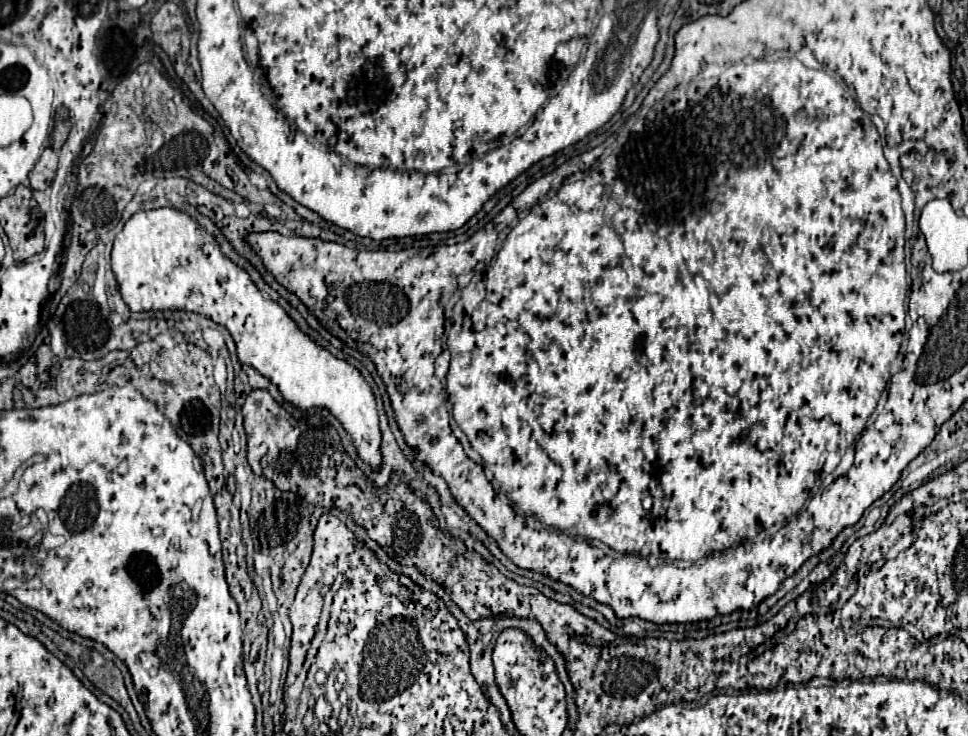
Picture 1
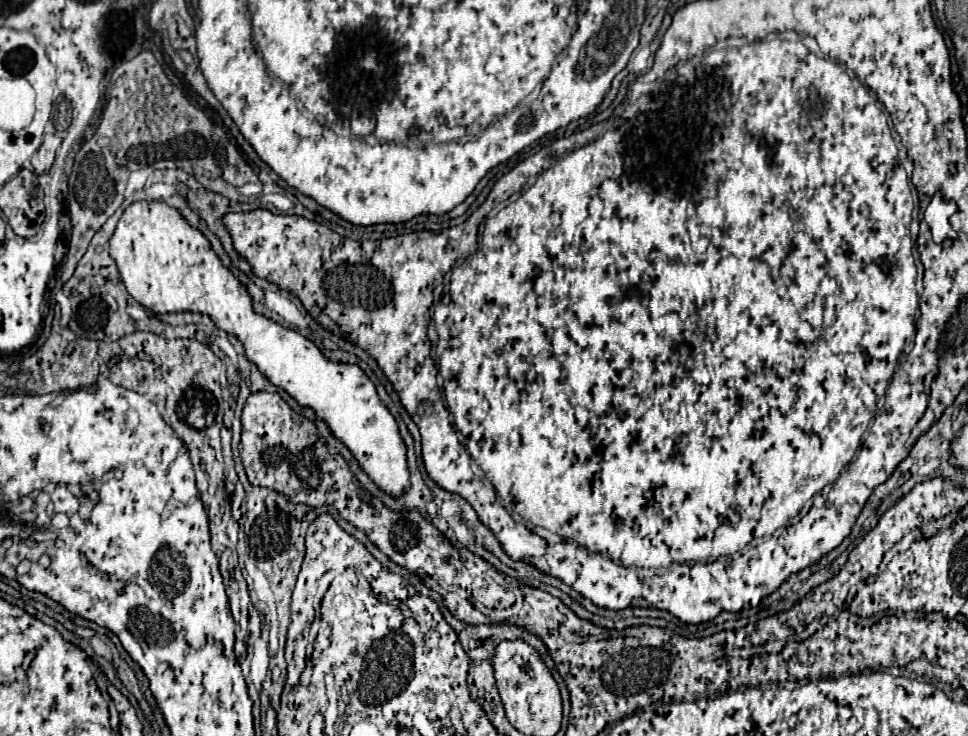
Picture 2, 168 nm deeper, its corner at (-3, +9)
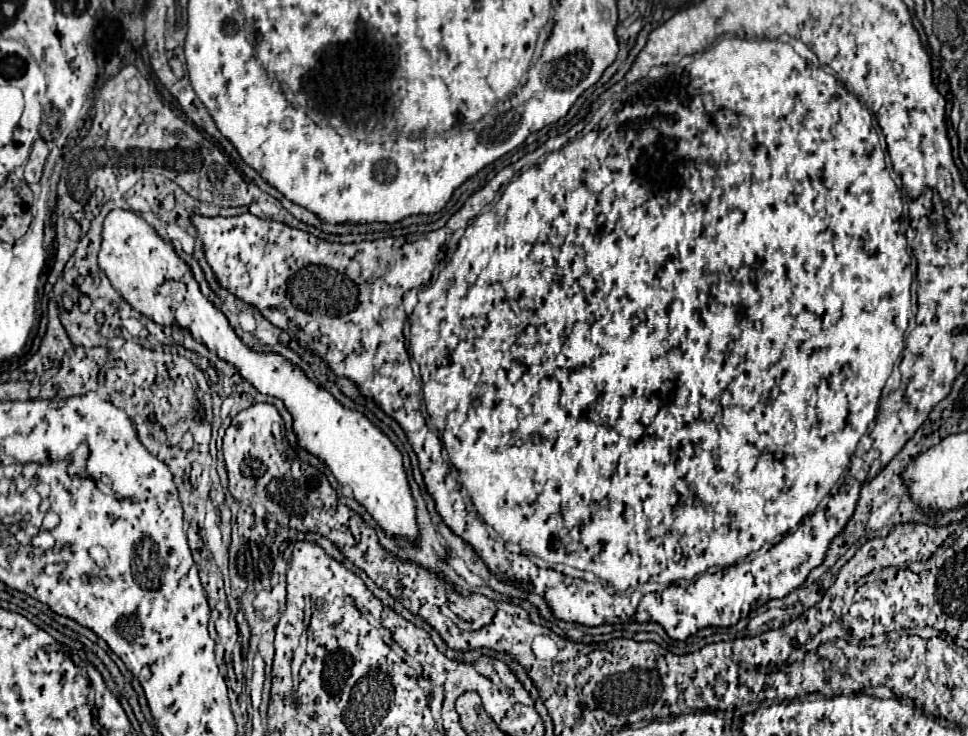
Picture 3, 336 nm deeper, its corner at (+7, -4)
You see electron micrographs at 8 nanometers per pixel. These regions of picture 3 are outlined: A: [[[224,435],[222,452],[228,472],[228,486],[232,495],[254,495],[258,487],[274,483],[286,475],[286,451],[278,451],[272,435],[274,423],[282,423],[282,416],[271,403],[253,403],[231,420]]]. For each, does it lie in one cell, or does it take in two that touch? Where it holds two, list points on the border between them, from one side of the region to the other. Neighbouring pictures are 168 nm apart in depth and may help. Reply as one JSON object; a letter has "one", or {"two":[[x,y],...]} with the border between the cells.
{"A":"one"}

